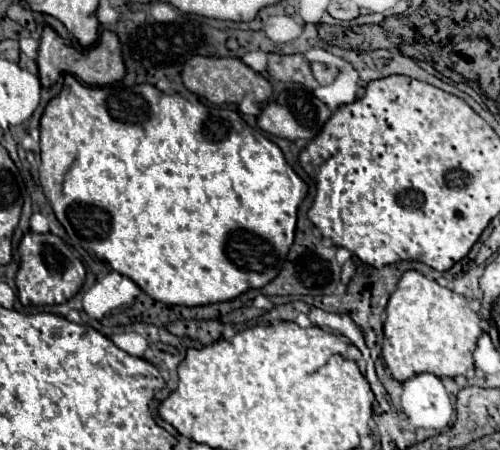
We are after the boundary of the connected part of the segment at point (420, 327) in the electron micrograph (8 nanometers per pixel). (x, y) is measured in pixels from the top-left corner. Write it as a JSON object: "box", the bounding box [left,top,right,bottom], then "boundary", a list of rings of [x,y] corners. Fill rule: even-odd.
{"box":[382,270,480,382],"boundary":[[[406,270],[386,306],[382,356],[390,374],[400,382],[420,372],[456,378],[474,368],[472,352],[480,334],[480,318],[464,296],[416,270]]]}

